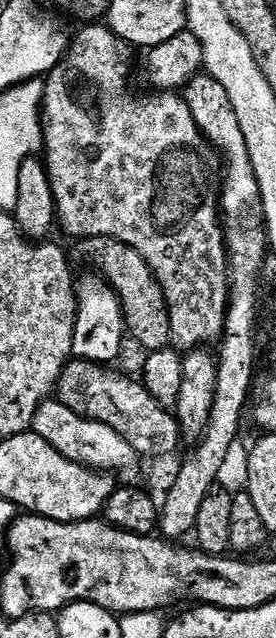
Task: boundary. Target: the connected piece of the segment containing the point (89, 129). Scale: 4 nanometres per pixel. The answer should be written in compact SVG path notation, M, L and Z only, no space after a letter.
M86 24L81 27L82 31L77 35L73 35L70 43L70 49L67 50L65 59L58 67L49 74L45 75L44 81L46 91L44 92L44 100L42 101L42 141L44 143L44 161L46 163L46 171L50 177L52 184L52 192L56 200L56 208L58 209L57 221L74 237L74 240L83 238L115 238L124 244L128 244L132 248L136 248L136 252L140 252L140 256L144 256L146 263L152 268L152 272L156 276L156 280L162 285L162 290L166 294L166 303L170 309L170 346L179 352L189 352L205 347L206 342L217 343L222 337L222 329L226 327L226 304L230 297L230 280L228 277L228 259L226 257L226 244L224 241L224 227L220 221L220 175L224 170L224 162L217 150L210 145L209 140L200 132L200 128L196 124L196 120L192 118L192 112L188 110L188 104L185 97L179 96L174 92L149 92L150 94L130 94L130 65L134 62L135 51L124 40L120 40L120 36L112 33L109 25L106 24Z

